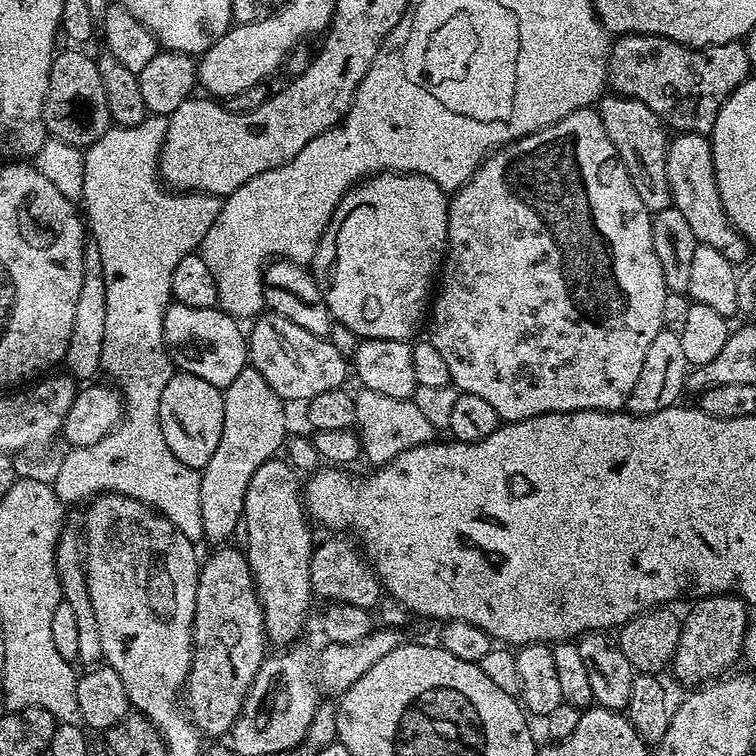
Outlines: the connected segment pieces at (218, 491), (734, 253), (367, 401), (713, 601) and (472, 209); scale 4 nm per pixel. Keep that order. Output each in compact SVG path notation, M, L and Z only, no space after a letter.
M245 366L230 382L224 394L224 421L222 438L218 438L218 447L210 457L210 462L200 472L200 489L202 490L202 530L204 540L212 546L220 546L231 538L242 524L246 486L254 478L254 470L267 460L273 459L276 452L285 447L290 435L288 416L284 413L285 401L258 374L258 370Z
M693 132L673 135L668 141L666 176L670 178L672 203L685 216L690 230L694 230L696 243L714 246L714 250L726 254L726 258L733 262L741 262L740 260L744 259L747 261L747 256L750 255L748 239L732 225L718 194L711 139Z
M361 387L355 393L354 414L355 427L358 429L363 459L369 460L372 466L388 464L398 454L412 449L416 445L429 443L436 429L430 424L413 402L413 399L398 399L378 394L378 390Z
M705 596L697 599L688 613L683 613L680 621L678 650L670 665L678 679L688 686L703 686L723 677L728 668L737 659L741 659L744 650L744 635L750 623L749 605L738 596Z
M595 107L579 108L566 118L554 122L537 132L531 132L521 138L512 140L508 144L501 144L499 148L488 153L481 160L476 168L476 173L464 183L461 188L451 193L448 202L448 250L444 257L442 271L438 276L438 287L434 292L434 299L430 304L430 319L427 321L428 332L426 338L442 353L442 358L446 361L446 367L450 369L450 378L460 392L474 394L478 398L483 398L485 402L490 402L494 410L498 410L501 421L511 422L514 420L529 420L542 414L551 412L618 412L627 405L630 398L630 390L634 390L634 382L638 382L638 374L642 371L642 362L646 359L646 350L650 347L650 342L660 333L664 327L662 322L662 306L668 297L668 287L662 278L662 266L658 262L658 254L654 254L654 234L652 233L653 213L649 212L646 206L642 206L642 198L638 198L634 190L634 182L630 182L630 174L626 174L626 166L620 160L620 156L614 150L614 142L610 142L610 134L606 134L606 126L602 126L602 118Z

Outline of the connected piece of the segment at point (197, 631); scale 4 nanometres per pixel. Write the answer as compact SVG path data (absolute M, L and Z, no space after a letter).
M220 546L209 560L205 559L200 565L198 578L198 598L192 623L192 668L188 671L188 681L182 689L187 711L193 724L205 737L227 737L232 731L232 723L244 705L244 699L252 689L254 678L266 659L266 637L264 634L264 615L260 599L256 593L256 583L252 570L248 565L248 557L243 551L232 546Z

